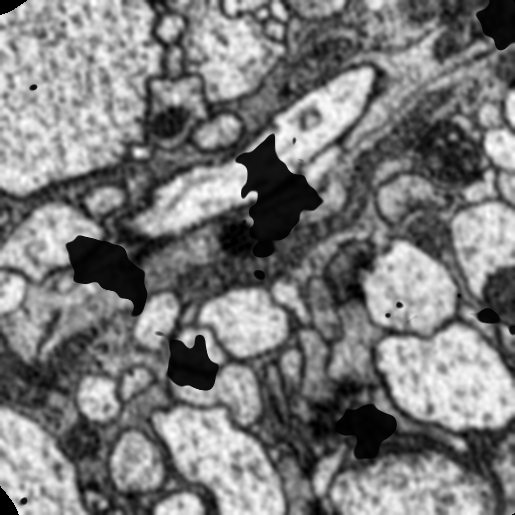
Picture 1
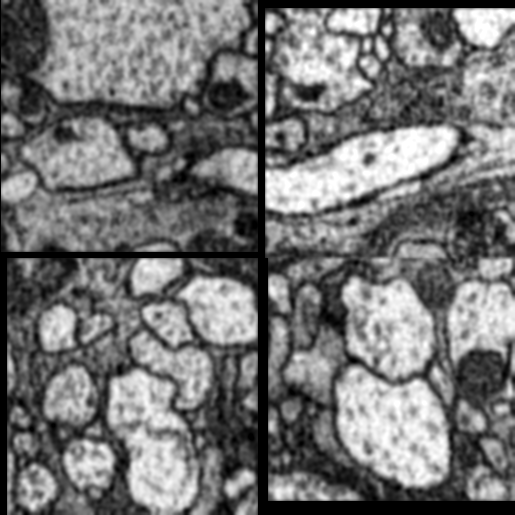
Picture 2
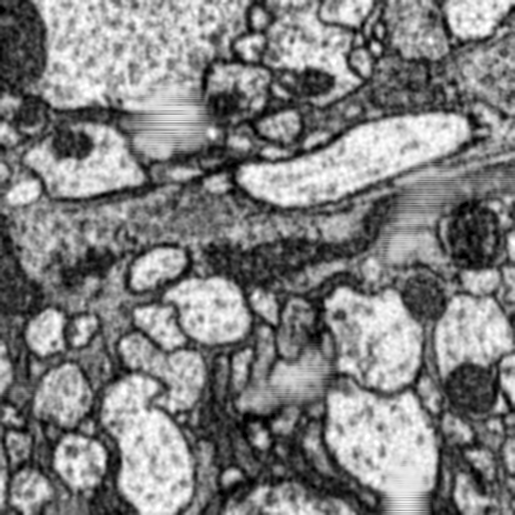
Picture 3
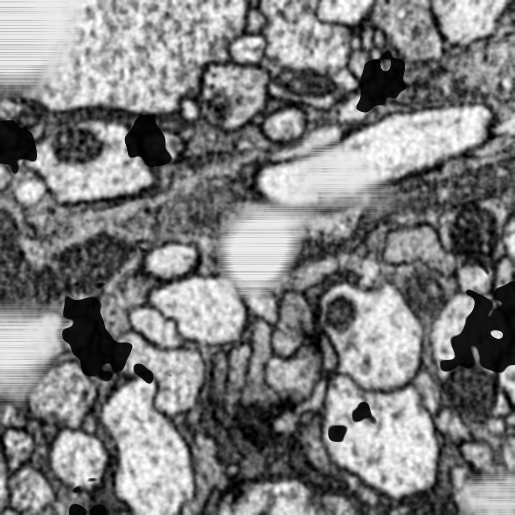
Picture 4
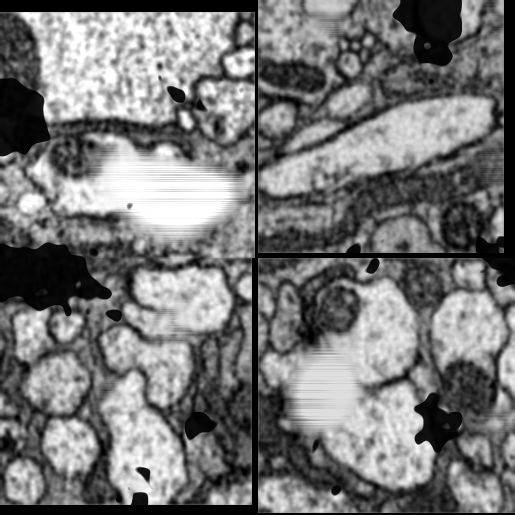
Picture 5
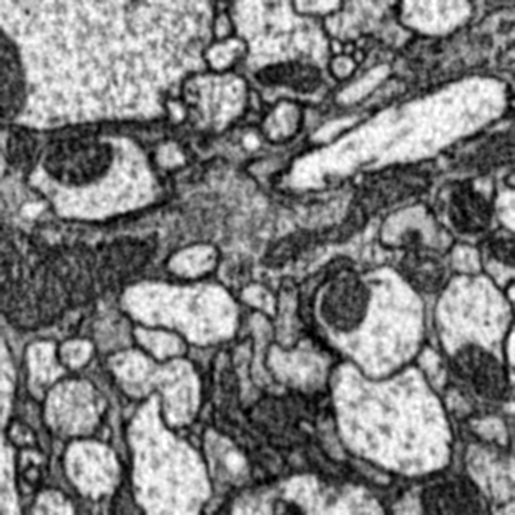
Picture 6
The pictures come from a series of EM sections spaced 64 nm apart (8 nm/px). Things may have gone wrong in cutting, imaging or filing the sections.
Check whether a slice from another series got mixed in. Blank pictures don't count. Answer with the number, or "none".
none

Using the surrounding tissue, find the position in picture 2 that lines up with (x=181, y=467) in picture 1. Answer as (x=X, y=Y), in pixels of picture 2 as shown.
(x=111, y=419)

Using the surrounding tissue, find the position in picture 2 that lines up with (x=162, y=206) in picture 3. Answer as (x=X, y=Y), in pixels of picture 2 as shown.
(x=162, y=200)

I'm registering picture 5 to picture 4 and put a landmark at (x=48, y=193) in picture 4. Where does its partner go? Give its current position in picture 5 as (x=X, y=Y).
(x=45, y=204)

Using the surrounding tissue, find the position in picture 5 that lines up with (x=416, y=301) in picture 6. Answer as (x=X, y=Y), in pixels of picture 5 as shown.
(x=411, y=311)

